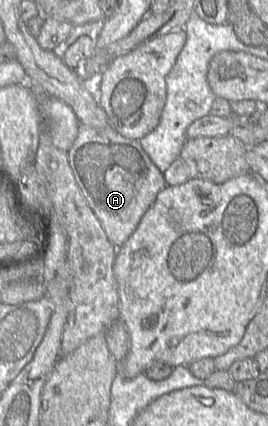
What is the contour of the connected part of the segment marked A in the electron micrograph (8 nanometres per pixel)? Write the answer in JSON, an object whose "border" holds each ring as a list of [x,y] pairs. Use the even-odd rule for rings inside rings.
{"border":[[[79,124],[78,135],[67,154],[79,190],[108,239],[119,248],[135,231],[157,194],[167,186],[164,174],[152,162],[139,140],[123,137],[111,125],[95,129]]]}

